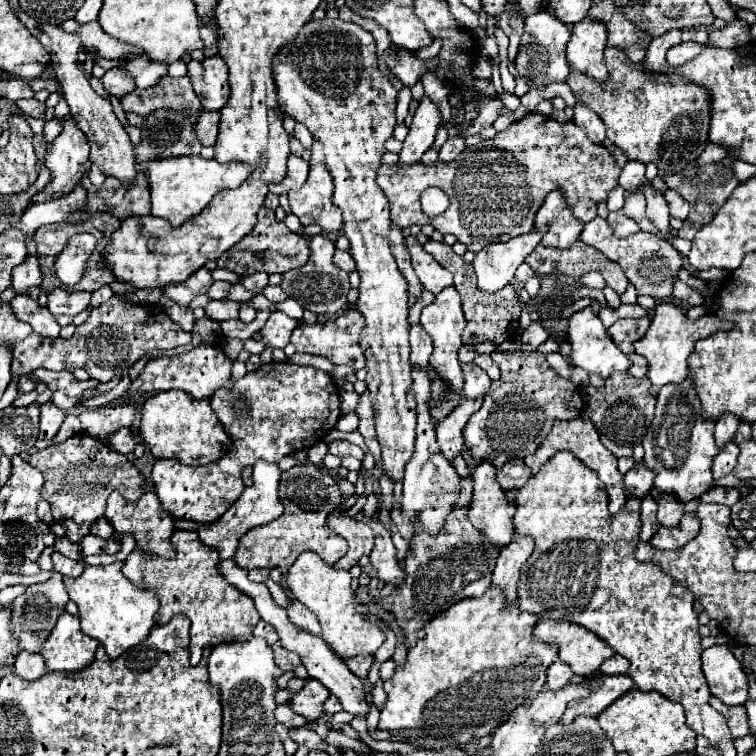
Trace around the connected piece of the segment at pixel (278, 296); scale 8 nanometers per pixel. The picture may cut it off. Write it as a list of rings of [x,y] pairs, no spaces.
[[[266,286],[266,288],[264,288],[264,296],[266,296],[270,302],[274,302],[274,304],[278,304],[278,302],[282,302],[282,300],[288,298],[280,286]]]

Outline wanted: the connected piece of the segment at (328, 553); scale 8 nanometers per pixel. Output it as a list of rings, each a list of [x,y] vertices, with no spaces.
[[[314,466],[314,470],[306,468],[304,472],[306,474],[302,476],[302,480],[300,480],[300,474],[298,474],[298,480],[296,478],[292,480],[292,494],[294,494],[292,496],[292,514],[286,512],[278,520],[252,528],[248,534],[244,534],[240,540],[240,546],[236,550],[236,556],[234,556],[234,562],[238,566],[242,566],[246,570],[280,568],[282,576],[286,576],[290,562],[294,562],[304,550],[316,552],[330,566],[336,564],[346,554],[348,544],[344,542],[344,538],[328,534],[328,530],[326,530],[328,514],[342,504],[342,496],[344,496],[342,490],[338,488],[336,478],[330,474],[324,474],[322,468],[318,468],[318,466]]]

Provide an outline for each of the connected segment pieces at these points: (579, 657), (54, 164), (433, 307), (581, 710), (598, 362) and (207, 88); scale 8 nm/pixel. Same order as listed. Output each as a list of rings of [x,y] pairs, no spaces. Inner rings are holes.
[[[540,620],[534,628],[534,636],[542,642],[556,644],[558,658],[570,664],[578,676],[594,674],[604,660],[616,654],[602,638],[568,620]]]
[[[64,122],[62,134],[50,144],[46,156],[46,168],[52,172],[52,182],[38,194],[32,196],[32,204],[56,200],[64,194],[70,194],[76,184],[80,184],[86,166],[88,166],[88,140],[84,132],[76,128],[76,122]]]
[[[446,288],[440,294],[436,294],[436,300],[422,310],[420,324],[432,336],[432,342],[434,342],[434,352],[430,356],[430,366],[436,370],[436,376],[440,380],[448,382],[452,392],[462,392],[464,374],[462,374],[462,368],[460,368],[460,362],[458,362],[458,348],[462,346],[462,330],[466,326],[466,320],[464,320],[462,308],[460,308],[460,294],[454,288]]]
[[[616,674],[616,676],[598,676],[596,684],[592,684],[592,694],[588,698],[570,702],[560,724],[572,724],[572,720],[580,714],[584,716],[596,716],[600,714],[600,710],[604,710],[606,706],[610,706],[616,698],[620,698],[622,694],[636,690],[638,686],[630,682],[630,678],[626,678],[626,674]]]
[[[584,308],[580,312],[574,312],[568,322],[570,322],[570,326],[568,326],[566,334],[568,334],[570,344],[572,344],[570,366],[580,366],[586,372],[594,372],[602,378],[608,378],[612,372],[626,372],[632,366],[628,356],[624,352],[620,352],[620,348],[612,342],[606,326],[598,318],[598,314],[592,312],[592,308]]]
[[[220,56],[204,58],[204,60],[190,60],[188,64],[188,78],[192,82],[194,92],[198,94],[204,110],[222,110],[230,98],[228,86],[228,68]]]

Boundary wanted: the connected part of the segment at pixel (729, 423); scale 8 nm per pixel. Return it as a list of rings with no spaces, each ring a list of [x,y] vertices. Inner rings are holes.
[[[722,414],[720,420],[716,420],[714,436],[716,436],[716,446],[718,448],[724,448],[724,444],[734,438],[738,424],[740,424],[740,418],[732,418],[732,414]]]

